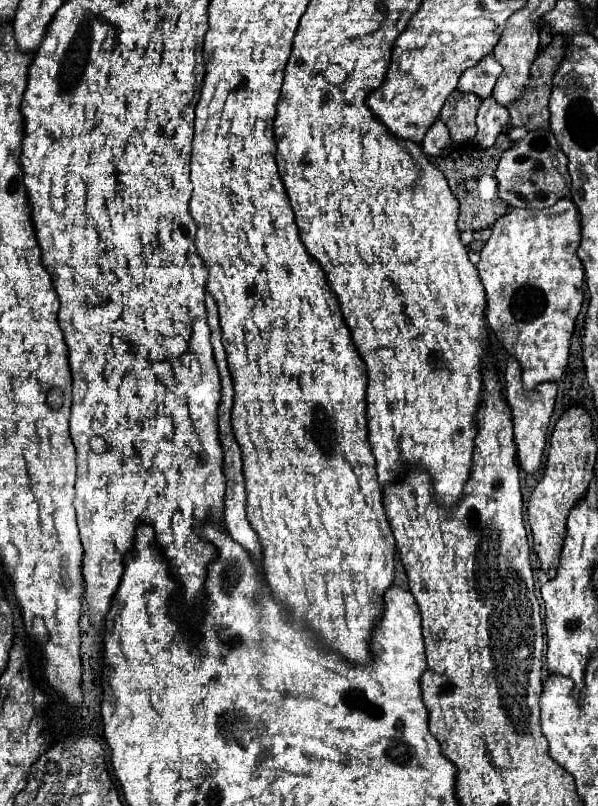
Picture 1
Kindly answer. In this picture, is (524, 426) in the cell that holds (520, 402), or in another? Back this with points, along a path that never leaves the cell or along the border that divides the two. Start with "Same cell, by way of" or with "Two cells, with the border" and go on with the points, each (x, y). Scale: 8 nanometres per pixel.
Same cell, by way of (524, 414)

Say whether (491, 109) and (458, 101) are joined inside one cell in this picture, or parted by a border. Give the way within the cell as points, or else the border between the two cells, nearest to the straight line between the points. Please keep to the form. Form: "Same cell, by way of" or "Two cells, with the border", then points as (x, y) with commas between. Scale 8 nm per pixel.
Two cells, with the border (474, 142), (478, 132), (476, 117), (480, 105), (482, 104), (482, 99)

